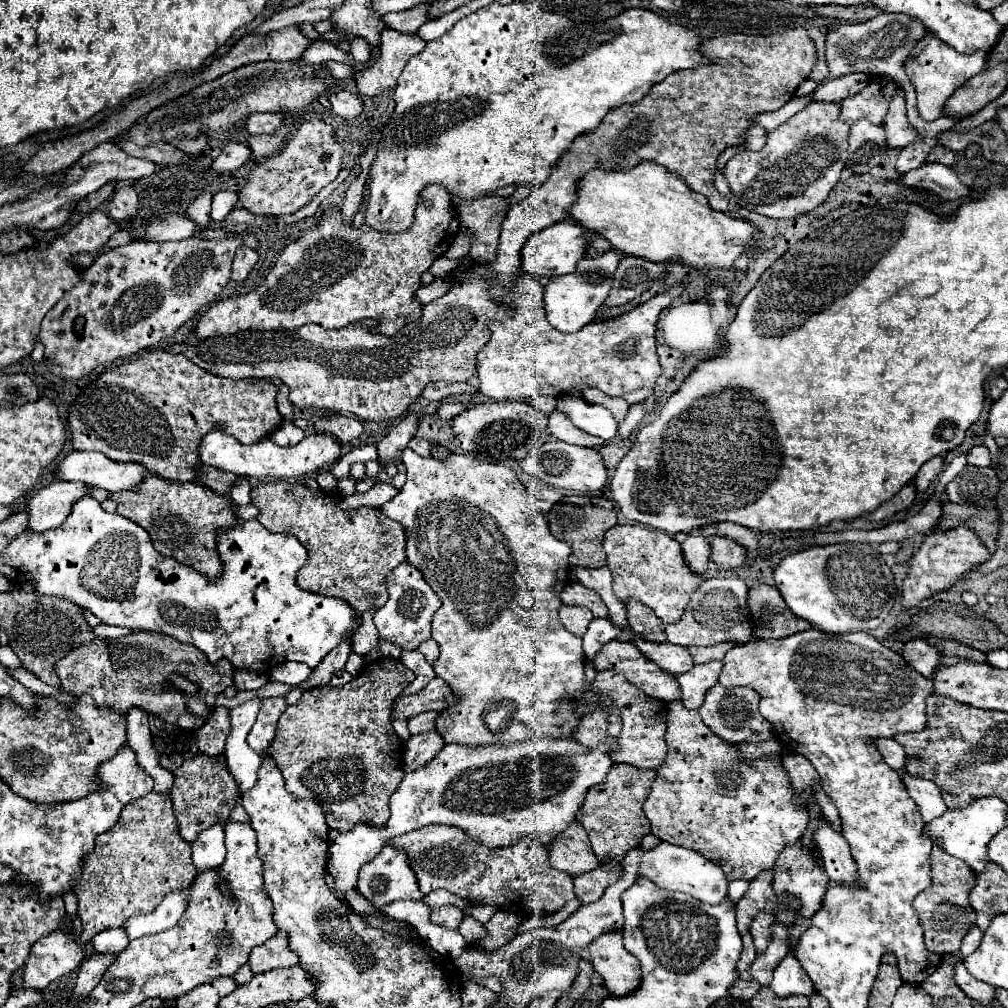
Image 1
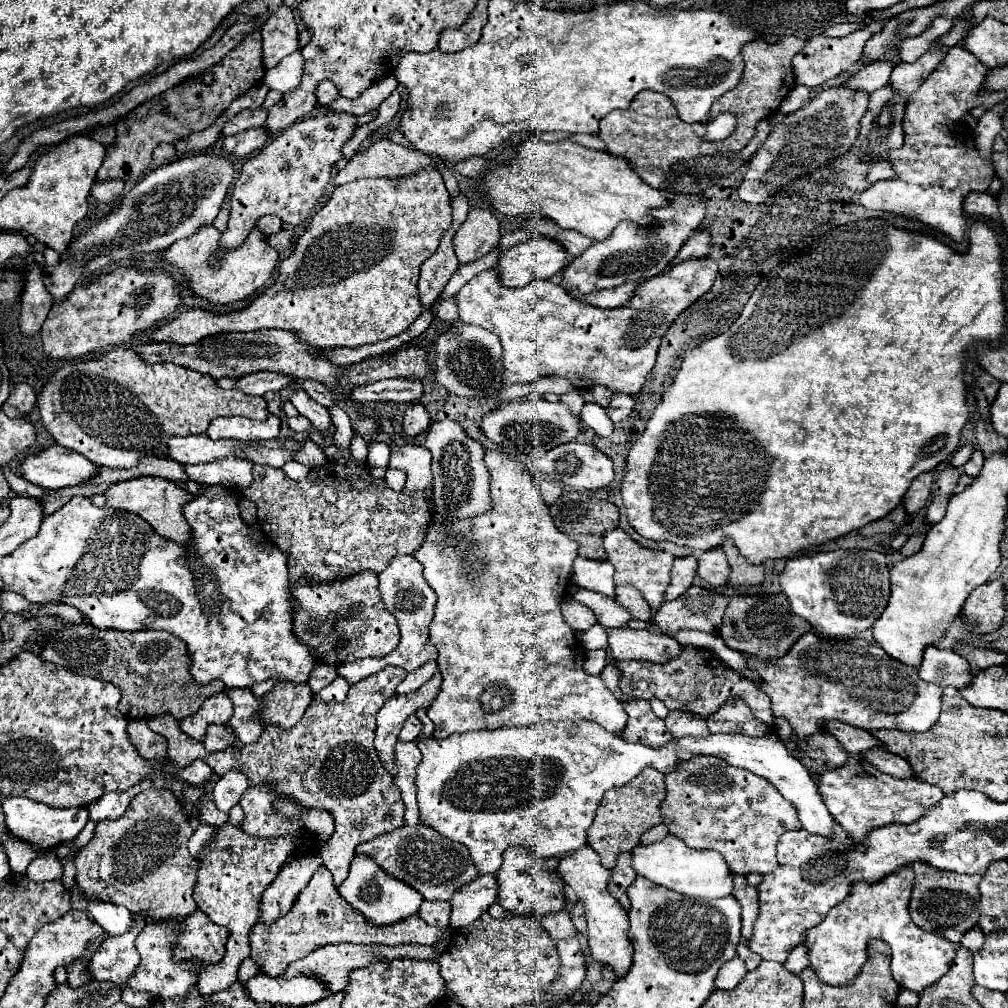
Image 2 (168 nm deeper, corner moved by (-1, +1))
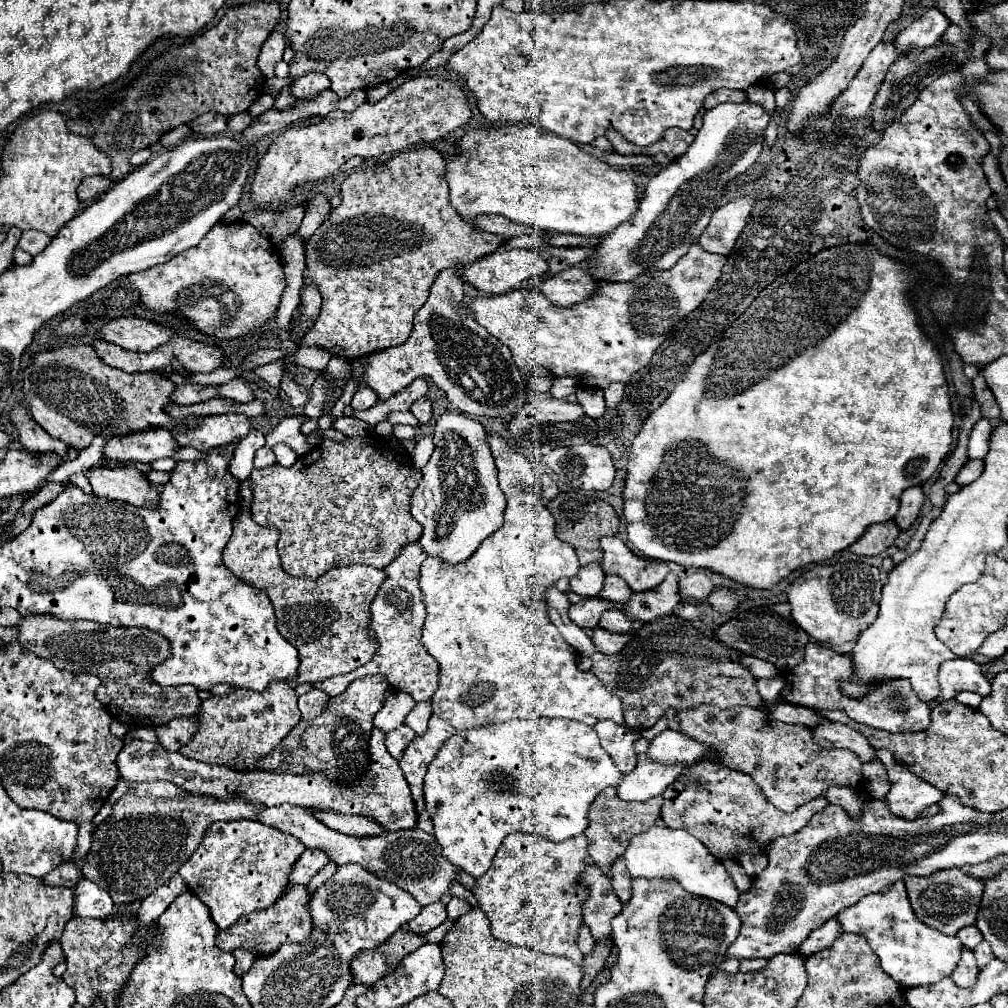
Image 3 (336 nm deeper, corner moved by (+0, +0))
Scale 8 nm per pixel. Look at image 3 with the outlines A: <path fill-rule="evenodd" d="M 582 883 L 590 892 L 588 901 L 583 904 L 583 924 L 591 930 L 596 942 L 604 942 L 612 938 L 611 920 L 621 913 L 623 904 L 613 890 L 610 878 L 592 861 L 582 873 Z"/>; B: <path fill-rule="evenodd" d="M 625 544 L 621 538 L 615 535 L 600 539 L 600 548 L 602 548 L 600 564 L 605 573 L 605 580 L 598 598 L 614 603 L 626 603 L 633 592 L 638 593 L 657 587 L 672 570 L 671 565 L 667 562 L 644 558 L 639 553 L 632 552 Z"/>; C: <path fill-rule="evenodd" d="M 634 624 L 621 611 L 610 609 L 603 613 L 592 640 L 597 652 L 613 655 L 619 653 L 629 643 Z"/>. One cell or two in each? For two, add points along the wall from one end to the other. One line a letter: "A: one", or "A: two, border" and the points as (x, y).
A: one
B: two, border (605, 574), (607, 572), (618, 574), (634, 591)
C: two, border (597, 626), (611, 632), (629, 634)

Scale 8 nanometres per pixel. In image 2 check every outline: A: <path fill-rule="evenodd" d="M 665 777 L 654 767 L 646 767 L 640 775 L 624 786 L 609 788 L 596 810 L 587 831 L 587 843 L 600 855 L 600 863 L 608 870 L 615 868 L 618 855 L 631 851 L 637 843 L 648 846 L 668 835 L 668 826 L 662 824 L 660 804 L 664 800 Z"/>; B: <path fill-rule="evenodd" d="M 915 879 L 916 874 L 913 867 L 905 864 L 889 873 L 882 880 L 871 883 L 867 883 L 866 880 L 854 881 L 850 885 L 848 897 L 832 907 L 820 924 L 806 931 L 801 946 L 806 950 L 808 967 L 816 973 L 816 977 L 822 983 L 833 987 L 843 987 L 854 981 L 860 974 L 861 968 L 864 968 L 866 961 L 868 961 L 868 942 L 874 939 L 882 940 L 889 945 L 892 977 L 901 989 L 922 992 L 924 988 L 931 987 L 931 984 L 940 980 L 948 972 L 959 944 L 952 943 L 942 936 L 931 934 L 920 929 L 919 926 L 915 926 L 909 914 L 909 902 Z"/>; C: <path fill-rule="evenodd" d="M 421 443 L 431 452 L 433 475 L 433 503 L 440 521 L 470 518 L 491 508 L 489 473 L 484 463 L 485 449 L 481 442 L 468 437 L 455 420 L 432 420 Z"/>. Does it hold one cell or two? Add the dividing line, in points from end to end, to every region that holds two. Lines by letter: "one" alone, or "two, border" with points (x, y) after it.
A: two, border (661, 823), (650, 827), (639, 838), (639, 842)
B: one
C: one

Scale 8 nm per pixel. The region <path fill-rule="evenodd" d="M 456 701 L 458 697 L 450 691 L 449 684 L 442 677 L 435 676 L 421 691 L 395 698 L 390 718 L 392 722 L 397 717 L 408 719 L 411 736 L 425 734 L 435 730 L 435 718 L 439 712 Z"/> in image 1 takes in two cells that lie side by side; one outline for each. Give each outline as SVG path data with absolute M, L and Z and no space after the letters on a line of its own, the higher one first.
M435 676L421 691L395 698L390 718L393 722L397 717L409 719L427 711L440 712L456 701L458 697L450 691L449 684L442 677Z
M427 711L409 718L407 721L408 730L411 736L421 735L435 730L435 718L439 712Z

